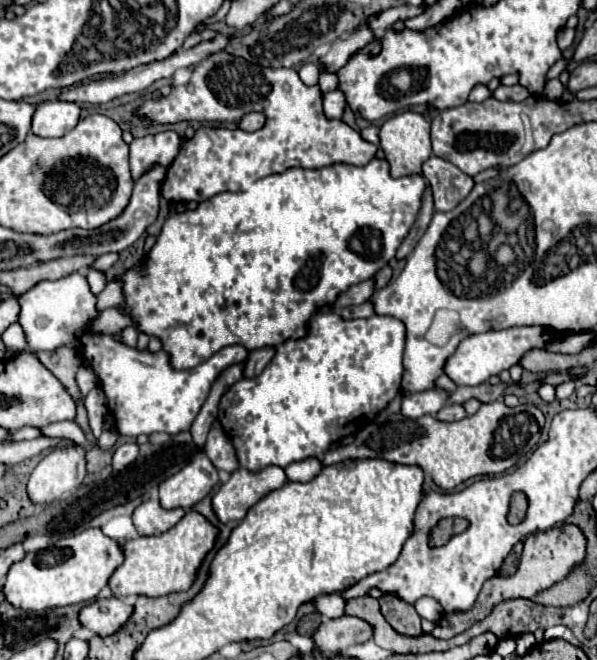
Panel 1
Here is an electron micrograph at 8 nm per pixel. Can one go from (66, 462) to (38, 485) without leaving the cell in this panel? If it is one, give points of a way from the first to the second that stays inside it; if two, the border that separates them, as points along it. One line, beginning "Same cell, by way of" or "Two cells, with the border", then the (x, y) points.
Same cell, by way of (50, 476)

